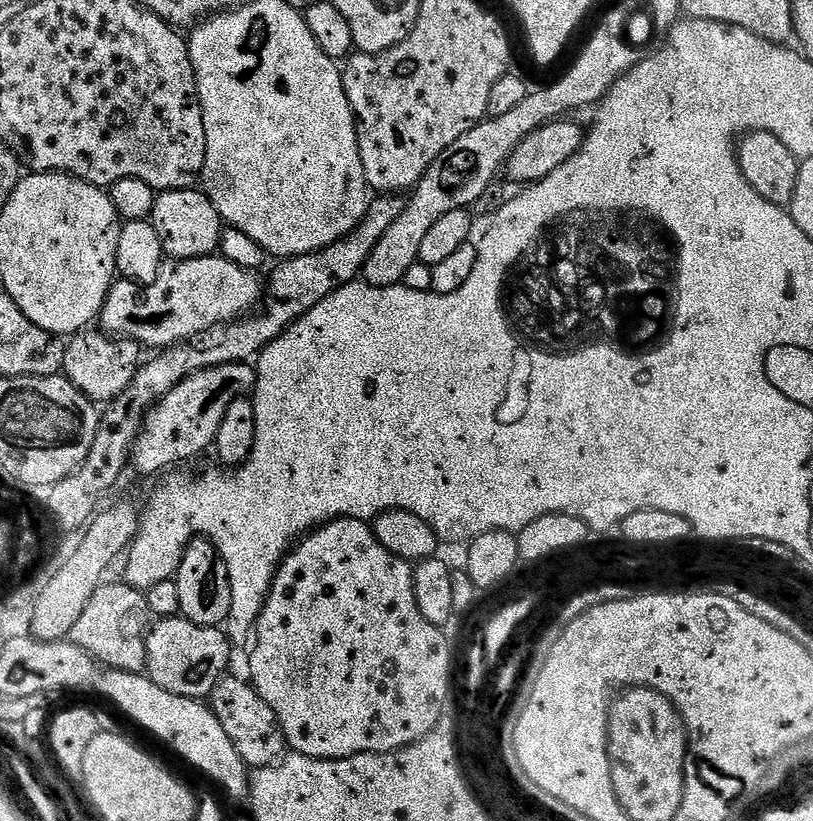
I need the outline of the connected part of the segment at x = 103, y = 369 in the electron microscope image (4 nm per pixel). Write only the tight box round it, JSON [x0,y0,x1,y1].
[62,330,142,406]

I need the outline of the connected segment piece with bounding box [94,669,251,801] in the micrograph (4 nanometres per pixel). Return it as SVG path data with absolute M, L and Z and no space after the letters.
M105 669L94 680L94 688L106 696L134 723L170 746L182 759L202 772L207 779L223 783L224 792L236 800L244 801L251 793L250 770L237 753L237 748L226 728L222 726L211 707L203 701L170 694L146 674Z

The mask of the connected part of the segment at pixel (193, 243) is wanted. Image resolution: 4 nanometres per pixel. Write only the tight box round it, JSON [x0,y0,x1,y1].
[150,188,226,262]

